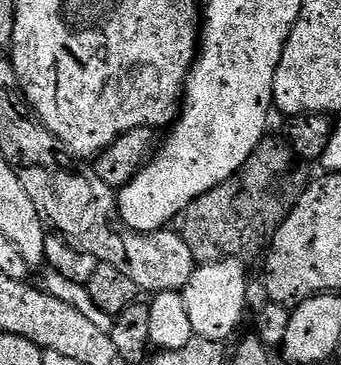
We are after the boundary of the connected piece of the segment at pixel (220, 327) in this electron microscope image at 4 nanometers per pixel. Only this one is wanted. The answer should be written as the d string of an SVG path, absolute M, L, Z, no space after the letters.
M240 258L197 265L182 291L195 337L227 343L228 337L239 328L244 318L244 305L248 302L248 270L243 265L247 266Z

